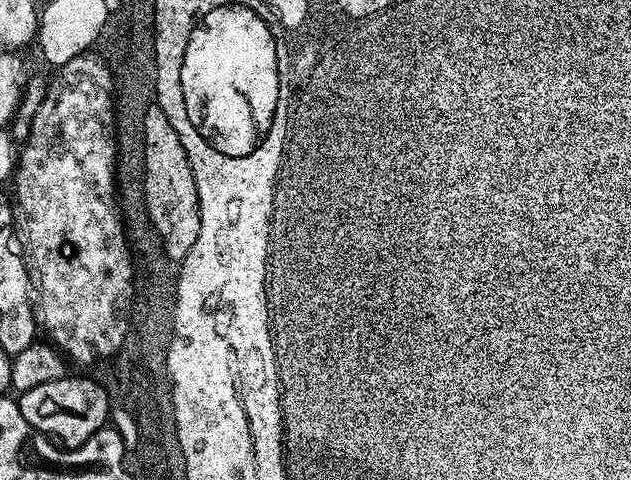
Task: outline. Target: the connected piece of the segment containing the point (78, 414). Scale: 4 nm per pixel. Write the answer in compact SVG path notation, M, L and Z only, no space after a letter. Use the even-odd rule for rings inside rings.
M67 374L64 378L45 382L20 393L18 397L21 414L31 427L54 439L64 449L75 449L89 436L102 429L109 420L109 397L105 387L92 377L77 378Z

